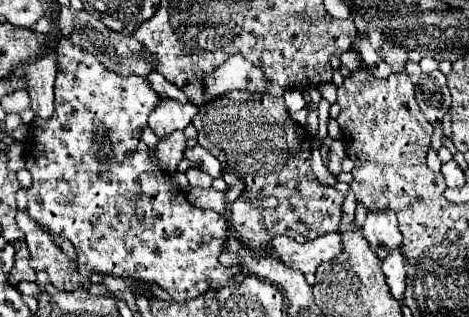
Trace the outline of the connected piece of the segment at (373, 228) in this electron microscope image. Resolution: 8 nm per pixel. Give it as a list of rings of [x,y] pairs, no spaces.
[[[392,211],[368,213],[366,223],[362,227],[362,235],[370,243],[370,249],[376,253],[380,261],[384,261],[390,251],[400,249],[402,245],[402,233]]]

